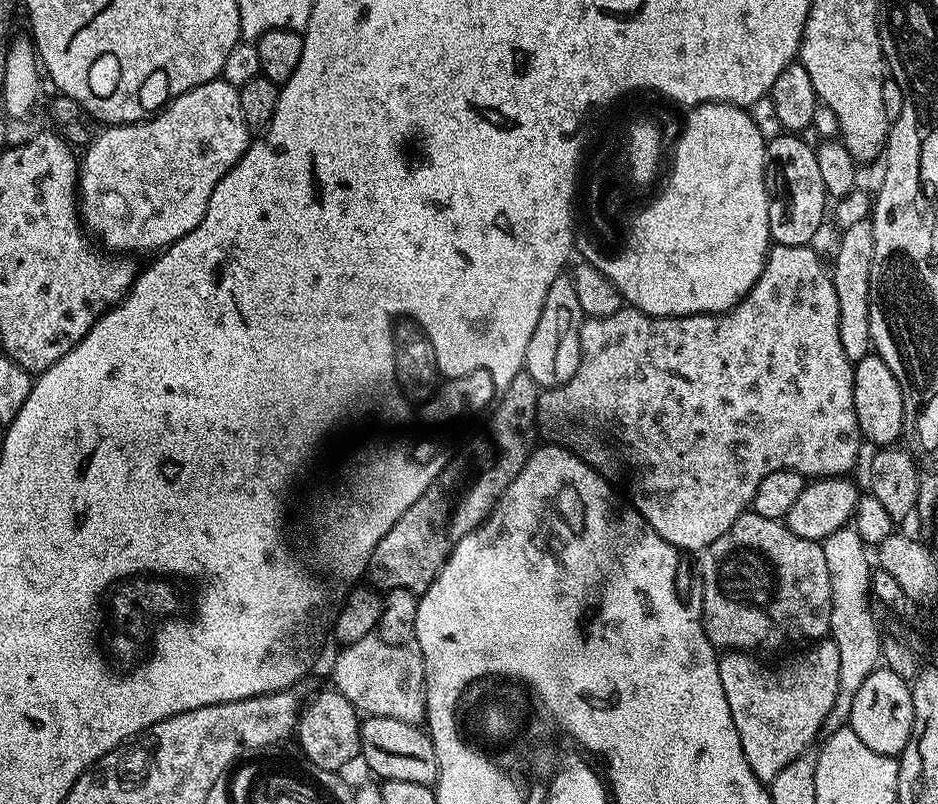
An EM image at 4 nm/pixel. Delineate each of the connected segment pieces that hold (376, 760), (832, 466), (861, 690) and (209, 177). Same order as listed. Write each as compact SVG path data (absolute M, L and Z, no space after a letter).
M370 716L361 719L360 756L365 766L374 775L380 776L376 778L381 781L397 780L435 785L438 774L438 754L434 754L434 742L423 727L398 722L398 718Z
M772 244L768 249L768 261L764 264L758 282L754 282L752 289L728 312L703 312L697 316L651 316L645 312L639 312L634 307L625 306L606 318L587 317L583 326L580 327L580 361L578 362L578 370L574 370L574 378L570 378L570 382L566 382L562 386L554 386L541 391L538 410L536 411L536 422L543 439L553 444L559 444L561 448L571 449L576 455L582 457L595 472L599 472L609 484L615 486L627 497L632 507L640 513L641 518L663 540L670 542L681 553L693 552L693 554L699 554L703 552L706 546L710 546L710 542L722 538L722 534L726 534L726 530L730 530L730 526L734 526L734 522L738 522L738 518L743 512L751 509L754 490L758 490L758 482L762 482L762 478L766 478L766 474L774 474L774 470L794 470L795 472L801 472L805 478L844 476L855 466L856 459L860 456L862 437L858 426L858 418L854 414L854 374L852 373L854 364L853 361L846 358L846 350L842 350L842 341L838 339L838 294L834 290L832 273L826 260L823 260L814 249L815 247L806 244L802 246Z
M885 666L876 667L854 694L850 721L854 734L858 734L858 738L862 738L862 742L866 742L866 746L878 755L899 757L910 742L913 726L914 702L909 681Z
M223 78L211 80L202 86L194 86L194 90L184 92L181 96L173 96L159 112L149 116L146 120L139 120L136 124L113 124L100 131L104 132L98 133L89 142L84 156L82 152L78 160L78 211L83 227L97 241L100 239L99 243L112 254L137 254L136 252L152 251L155 253L157 250L167 248L178 238L190 234L190 230L194 230L194 226L202 222L206 214L206 206L210 202L210 194L214 192L214 186L218 186L221 178L242 158L242 154L248 149L250 143L250 129L246 118L242 118L240 90Z

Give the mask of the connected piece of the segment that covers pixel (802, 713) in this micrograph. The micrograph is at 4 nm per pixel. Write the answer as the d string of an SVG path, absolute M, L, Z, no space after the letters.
M825 638L813 643L809 648L812 649L805 656L796 656L789 664L780 664L777 668L763 664L760 661L763 659L743 650L728 650L720 656L722 690L726 690L726 702L730 702L730 714L734 718L734 726L738 726L738 738L742 738L742 754L746 754L750 770L754 770L757 778L765 782L771 782L790 762L794 762L817 743L826 716L838 696L838 646L831 638Z

